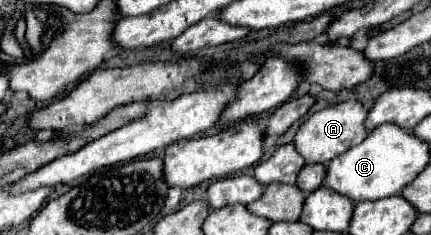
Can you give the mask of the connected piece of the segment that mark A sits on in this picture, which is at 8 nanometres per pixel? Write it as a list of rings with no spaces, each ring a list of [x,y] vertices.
[[[350,99],[350,101],[344,101],[344,103],[338,103],[338,105],[332,105],[332,107],[326,107],[322,111],[316,111],[296,133],[294,137],[294,145],[298,149],[298,153],[306,159],[306,163],[322,163],[322,165],[328,165],[334,157],[342,155],[344,151],[348,151],[350,147],[362,143],[366,139],[366,127],[364,127],[364,121],[366,121],[366,115],[368,115],[368,109],[356,101],[356,99]]]

